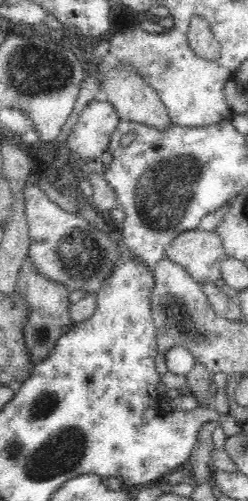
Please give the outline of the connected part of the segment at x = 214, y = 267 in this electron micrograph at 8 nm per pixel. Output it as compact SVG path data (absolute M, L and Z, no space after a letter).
M197 228L192 231L183 231L174 238L174 241L166 248L165 257L182 266L194 281L202 285L207 281L221 283L221 261L229 255L224 251L222 238L216 232Z

